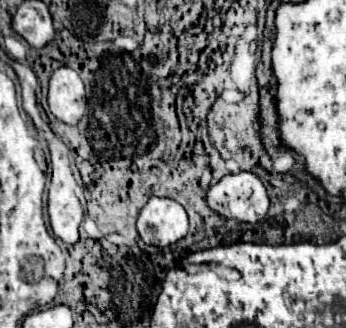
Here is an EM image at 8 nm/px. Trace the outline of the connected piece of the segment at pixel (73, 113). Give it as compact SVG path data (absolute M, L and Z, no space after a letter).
M59 67L53 71L49 81L49 109L59 121L67 125L77 125L81 121L87 109L87 99L77 71L69 67Z

